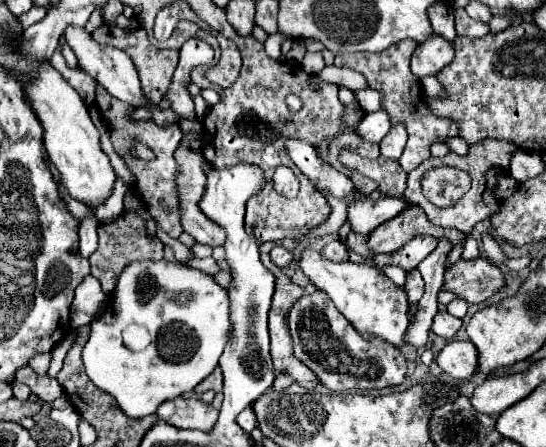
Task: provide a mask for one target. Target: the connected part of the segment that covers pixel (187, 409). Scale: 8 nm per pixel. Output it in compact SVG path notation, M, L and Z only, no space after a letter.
M185 397L167 399L157 409L159 419L181 429L199 429L199 431L211 431L217 423L217 413L219 411L215 407L199 399Z

